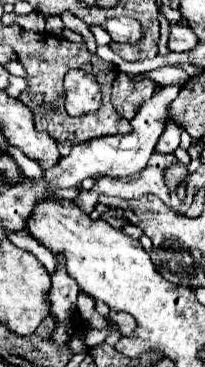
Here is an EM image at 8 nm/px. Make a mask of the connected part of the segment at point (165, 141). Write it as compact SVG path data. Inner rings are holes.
M170 119L170 121L172 121L172 123L166 125L164 133L162 133L160 139L158 139L156 153L162 153L162 155L166 155L166 153L174 153L174 149L178 149L178 145L180 145L182 125L180 125L178 121L174 121L174 119Z

